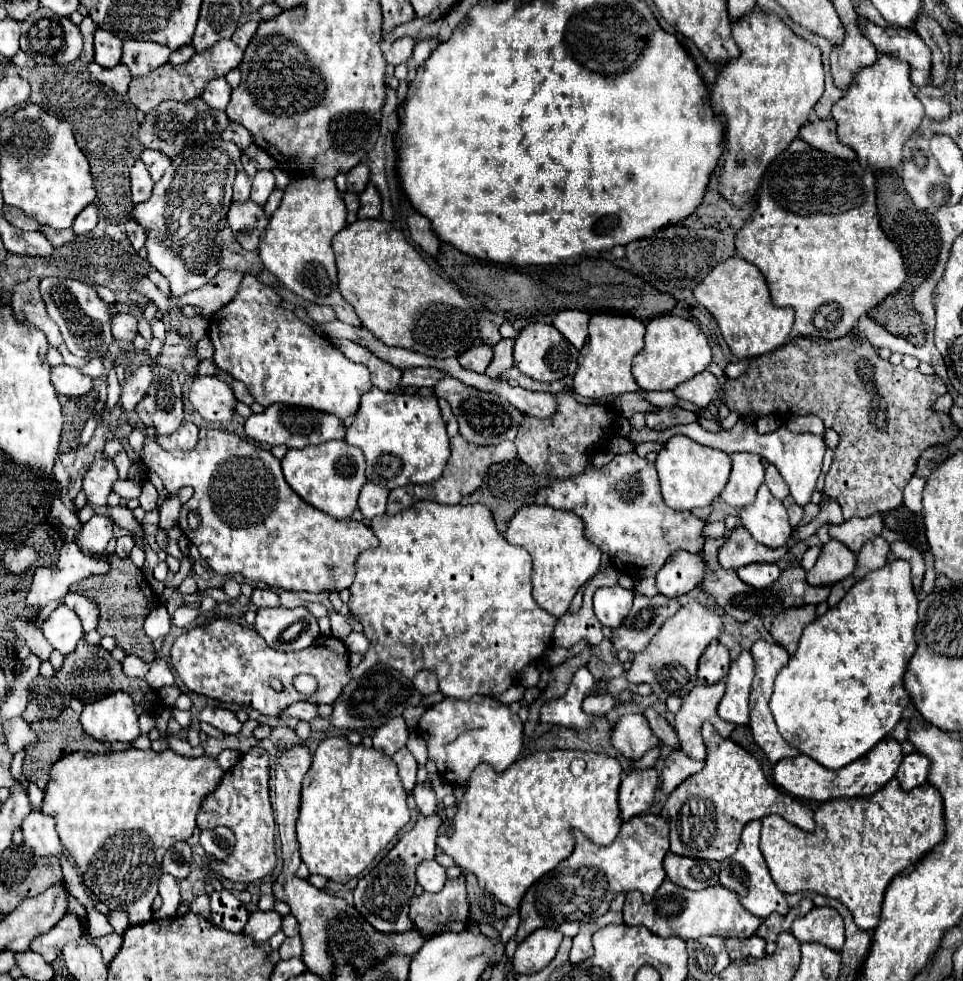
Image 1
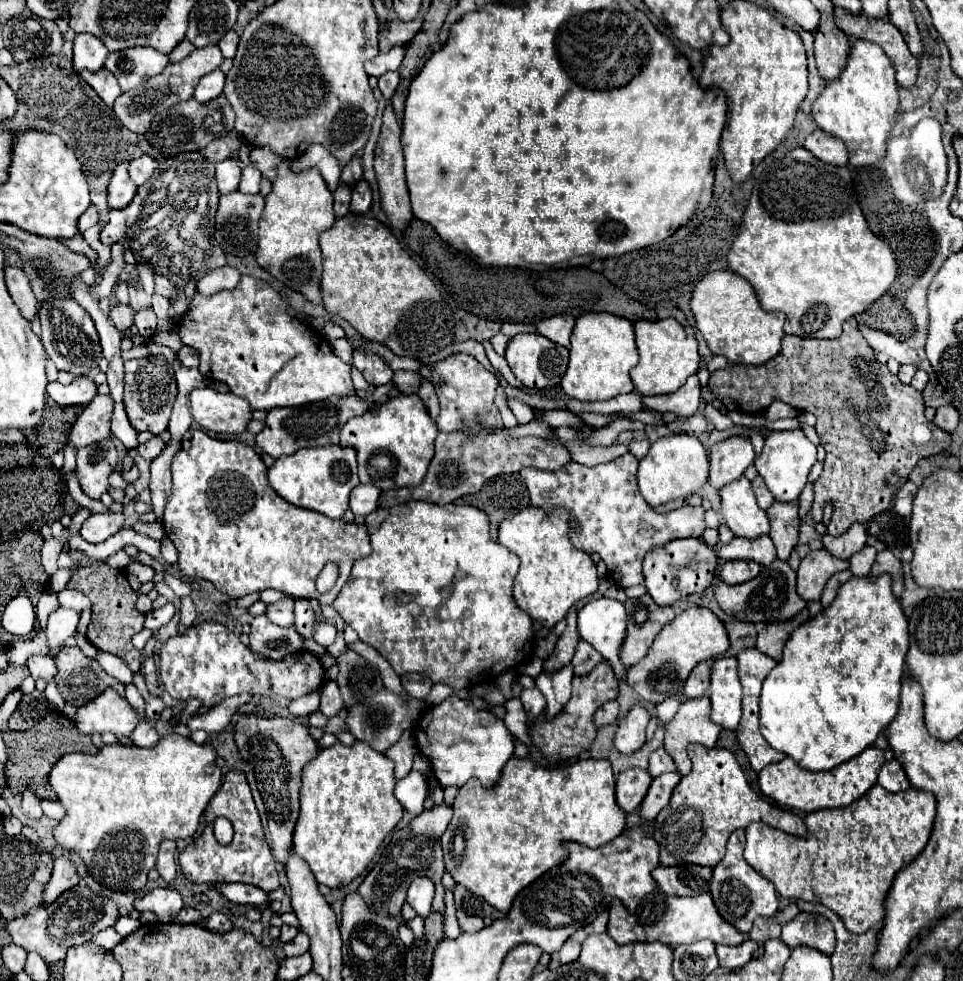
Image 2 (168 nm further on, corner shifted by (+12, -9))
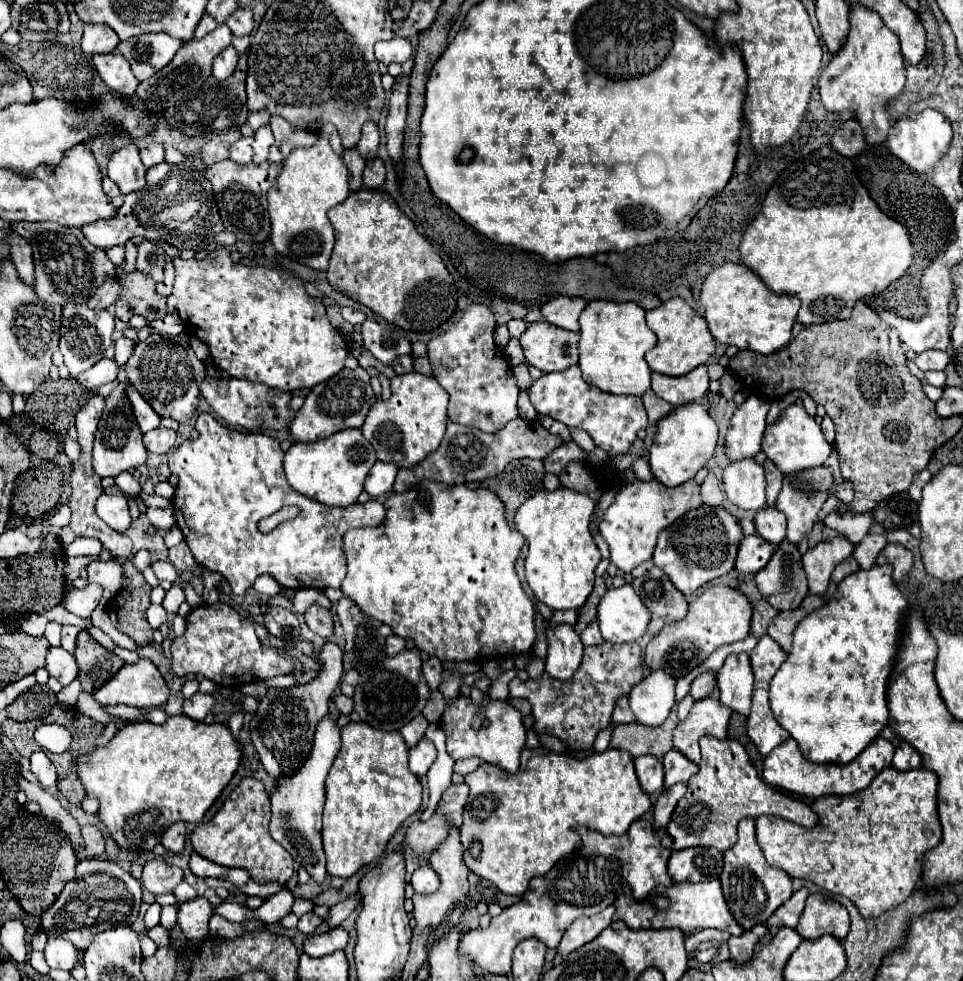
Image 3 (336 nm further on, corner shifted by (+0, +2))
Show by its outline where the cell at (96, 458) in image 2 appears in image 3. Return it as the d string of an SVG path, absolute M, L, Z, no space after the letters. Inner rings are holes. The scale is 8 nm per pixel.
M120 367L118 379L120 379L120 385L106 397L104 415L98 423L98 431L96 431L96 439L94 439L92 463L94 463L96 475L100 475L100 477L116 477L122 471L136 469L136 467L146 463L146 447L142 443L142 433L136 427L136 419L134 419L130 403L124 395L124 383L128 381L124 367Z

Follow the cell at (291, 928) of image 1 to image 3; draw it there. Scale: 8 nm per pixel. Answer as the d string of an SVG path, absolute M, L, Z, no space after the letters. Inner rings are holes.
M306 913L298 921L298 931L304 933L304 935L312 935L320 925L322 925L322 919L320 917L316 917L314 913Z

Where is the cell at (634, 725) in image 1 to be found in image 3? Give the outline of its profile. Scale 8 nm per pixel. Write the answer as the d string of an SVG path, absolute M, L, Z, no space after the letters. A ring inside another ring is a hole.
M652 671L630 691L630 709L640 725L658 727L666 721L674 705L674 683L672 675Z

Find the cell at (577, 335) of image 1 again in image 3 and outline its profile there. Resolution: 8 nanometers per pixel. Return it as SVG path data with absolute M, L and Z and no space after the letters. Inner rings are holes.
M554 297L542 307L542 315L548 323L568 329L568 331L578 331L578 317L584 311L586 301L576 297Z

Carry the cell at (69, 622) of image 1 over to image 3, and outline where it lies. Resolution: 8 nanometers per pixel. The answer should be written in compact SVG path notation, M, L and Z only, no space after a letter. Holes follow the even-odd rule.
M88 585L86 589L72 589L64 597L64 607L82 619L88 619L92 615L92 611L96 609L100 597L102 597L100 585Z

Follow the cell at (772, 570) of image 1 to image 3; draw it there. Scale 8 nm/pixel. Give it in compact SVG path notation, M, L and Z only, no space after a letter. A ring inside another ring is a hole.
M760 535L744 537L740 547L738 547L738 557L736 557L736 569L742 573L756 573L760 571L768 561L770 555L774 553L774 545L768 541L760 539Z

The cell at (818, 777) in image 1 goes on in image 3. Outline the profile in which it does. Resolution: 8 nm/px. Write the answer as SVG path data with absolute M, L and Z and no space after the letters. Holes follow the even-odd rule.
M878 737L874 739L852 763L844 763L844 765L820 765L820 763L812 763L808 761L798 743L794 739L788 739L788 743L776 747L776 751L772 751L772 755L768 755L764 759L764 771L762 777L768 785L784 789L784 791L792 791L796 795L804 795L804 797L822 797L822 795L848 795L848 793L856 793L868 787L868 783L872 783L872 779L884 769L890 767L894 757L894 747L890 741Z

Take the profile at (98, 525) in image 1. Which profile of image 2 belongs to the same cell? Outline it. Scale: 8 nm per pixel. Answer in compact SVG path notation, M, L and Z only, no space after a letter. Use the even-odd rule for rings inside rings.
M106 512L106 514L90 514L86 522L80 528L80 536L86 542L100 544L114 536L124 526L124 514L122 512Z

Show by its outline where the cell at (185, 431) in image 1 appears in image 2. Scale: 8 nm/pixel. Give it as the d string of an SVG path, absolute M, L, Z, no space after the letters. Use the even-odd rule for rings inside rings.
M152 438L152 440L148 440L148 442L144 442L144 444L140 444L138 446L138 452L140 452L140 456L144 458L144 460L148 460L148 462L152 462L156 456L160 456L162 454L162 450L166 448L166 442L162 440L162 438Z

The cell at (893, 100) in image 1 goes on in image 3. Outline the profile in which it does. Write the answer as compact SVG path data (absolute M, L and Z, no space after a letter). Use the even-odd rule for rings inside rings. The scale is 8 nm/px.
M850 7L848 41L846 41L844 49L832 57L832 61L820 73L820 79L818 79L818 91L820 91L824 107L834 113L840 113L840 111L856 113L856 119L858 119L860 127L864 129L866 143L868 145L884 143L888 137L888 131L892 127L888 105L890 105L890 101L894 101L902 95L904 85L906 85L906 67L904 67L904 57L900 51L898 37L888 27L884 27L882 19L876 17L874 11L868 11L866 7Z

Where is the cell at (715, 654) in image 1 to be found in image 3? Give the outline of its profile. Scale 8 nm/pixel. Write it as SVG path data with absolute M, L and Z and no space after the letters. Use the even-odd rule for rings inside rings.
M704 671L702 675L698 675L692 685L690 685L690 695L694 699L704 699L708 697L716 687L716 673L714 671Z

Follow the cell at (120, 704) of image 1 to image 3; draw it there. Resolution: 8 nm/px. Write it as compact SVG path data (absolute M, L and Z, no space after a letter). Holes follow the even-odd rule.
M140 659L136 665L124 665L104 687L100 687L100 691L94 693L94 699L104 707L128 705L156 709L166 703L168 687L160 671L148 659Z

